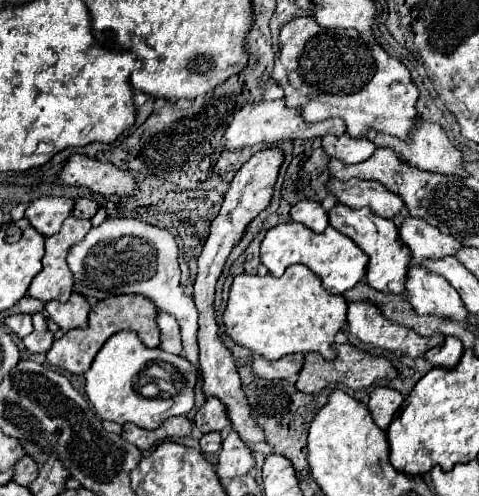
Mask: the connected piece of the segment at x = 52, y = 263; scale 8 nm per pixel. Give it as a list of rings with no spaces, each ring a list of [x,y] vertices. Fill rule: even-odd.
[[[69,216],[61,230],[53,236],[47,236],[45,238],[45,256],[43,256],[43,268],[41,272],[35,276],[35,280],[31,282],[29,286],[29,296],[33,298],[39,298],[43,302],[49,302],[49,300],[59,300],[59,302],[65,302],[71,292],[73,292],[73,276],[71,276],[71,270],[67,268],[67,252],[79,244],[85,234],[91,230],[91,220],[81,220],[81,218],[73,218]]]

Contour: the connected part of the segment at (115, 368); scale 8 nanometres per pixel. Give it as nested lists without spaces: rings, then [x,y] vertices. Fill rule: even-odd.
[[[131,330],[117,332],[103,344],[103,348],[97,352],[91,368],[85,372],[85,380],[87,380],[85,394],[87,394],[89,402],[95,406],[97,414],[103,420],[111,420],[111,422],[117,422],[117,424],[133,422],[133,424],[137,424],[141,428],[147,428],[147,430],[155,430],[157,426],[161,426],[171,416],[189,414],[189,410],[193,408],[193,402],[195,402],[193,400],[193,390],[195,390],[195,384],[197,384],[197,376],[195,376],[193,366],[183,356],[163,352],[161,348],[143,346],[143,342]],[[149,362],[169,362],[177,370],[185,370],[183,390],[179,390],[171,398],[143,398],[135,390],[135,384],[137,384],[139,372],[145,370]]]

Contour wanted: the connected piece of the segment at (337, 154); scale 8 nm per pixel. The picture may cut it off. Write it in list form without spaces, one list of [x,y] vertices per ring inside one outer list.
[[[327,134],[327,136],[323,136],[323,150],[331,158],[337,158],[347,164],[357,164],[357,162],[367,160],[373,154],[375,144],[367,138],[353,140],[347,134],[343,134],[343,136]]]

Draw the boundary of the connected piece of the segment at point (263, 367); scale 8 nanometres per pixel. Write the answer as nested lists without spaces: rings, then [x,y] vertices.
[[[291,354],[291,356],[283,356],[279,360],[275,360],[275,362],[269,362],[269,360],[263,360],[261,356],[255,356],[251,362],[251,368],[253,368],[255,376],[259,376],[259,378],[283,380],[301,370],[303,358],[305,358],[303,354]]]

